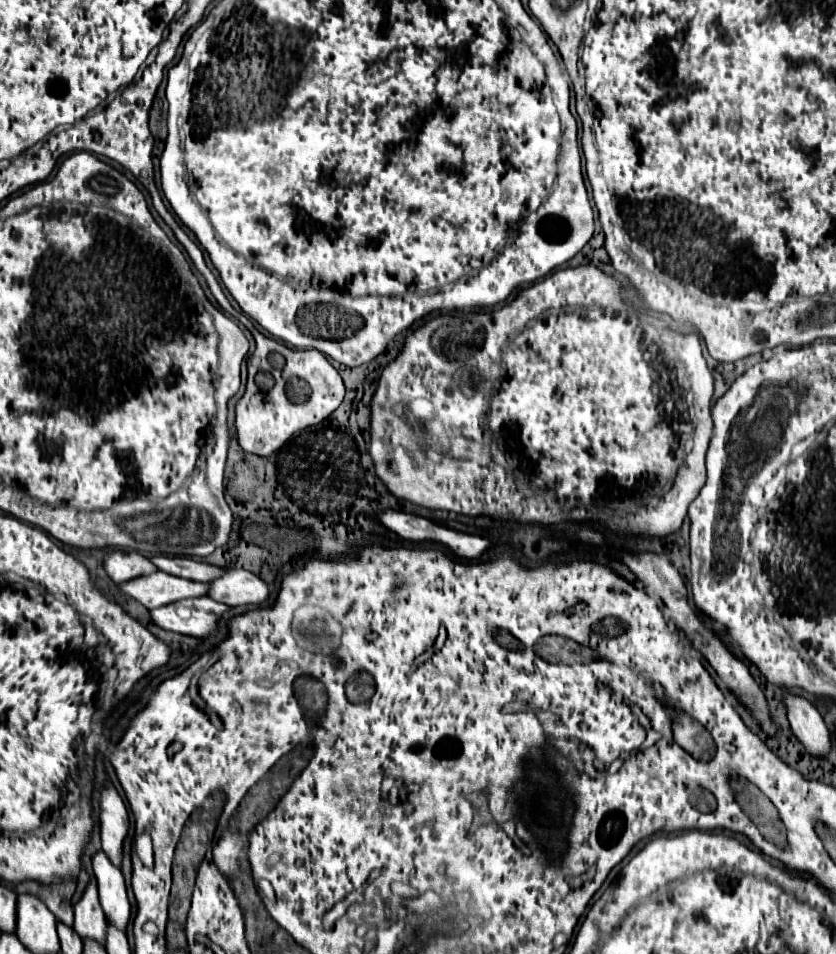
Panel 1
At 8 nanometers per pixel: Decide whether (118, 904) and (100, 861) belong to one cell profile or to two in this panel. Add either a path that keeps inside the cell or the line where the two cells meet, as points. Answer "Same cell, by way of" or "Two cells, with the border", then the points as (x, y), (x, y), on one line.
Same cell, by way of (115, 901), (115, 885)

